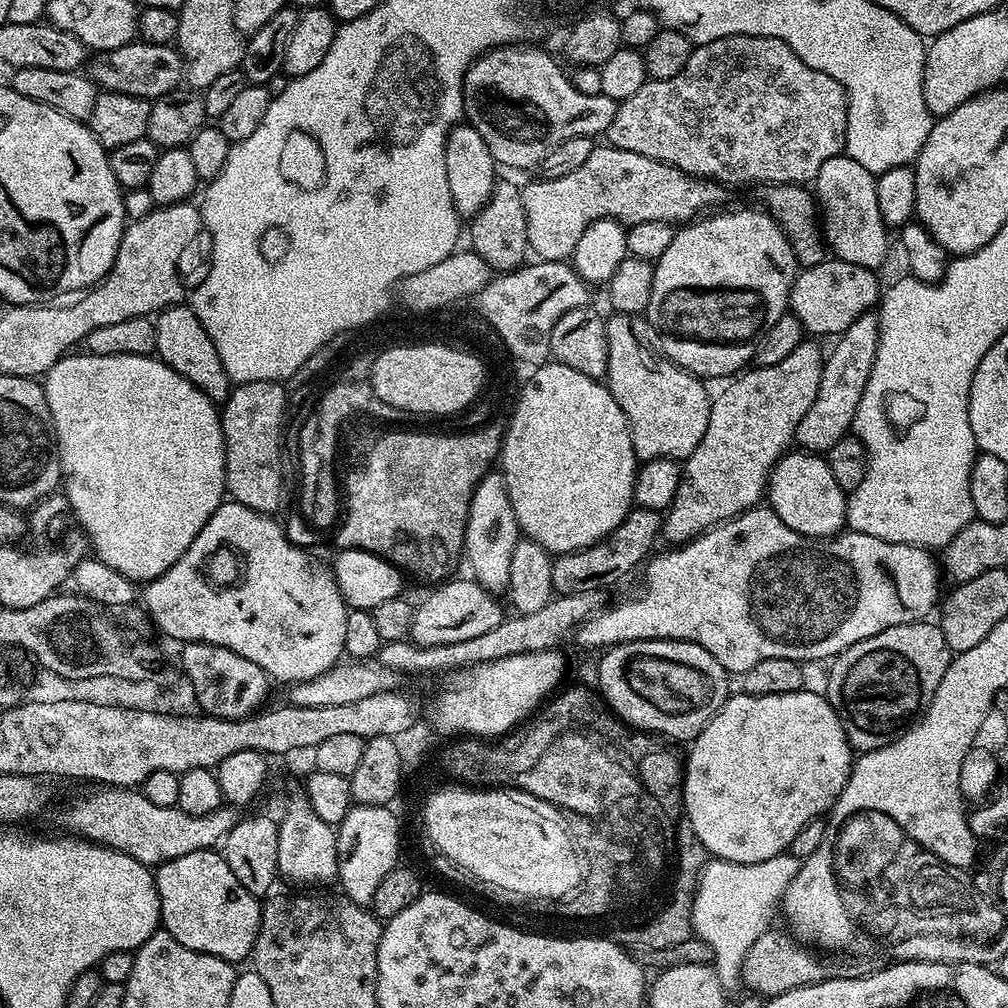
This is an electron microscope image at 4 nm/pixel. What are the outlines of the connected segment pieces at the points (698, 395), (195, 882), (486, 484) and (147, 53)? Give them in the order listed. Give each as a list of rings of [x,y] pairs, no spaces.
[[[617,312],[609,315],[608,375],[606,383],[614,402],[622,406],[637,461],[670,458],[677,462],[688,459],[706,426],[710,422],[713,397],[708,396],[705,381],[679,368],[676,363],[658,351],[654,343],[652,325],[643,315],[631,316]]]
[[[209,850],[182,854],[182,858],[174,858],[170,862],[159,865],[155,869],[156,893],[160,899],[160,922],[163,931],[169,932],[182,946],[190,946],[190,950],[198,950],[202,954],[214,954],[223,960],[233,962],[247,961],[252,955],[252,947],[258,938],[260,929],[261,901],[251,896],[234,878],[234,870],[230,870],[219,851]]]
[[[499,470],[487,472],[478,482],[474,494],[470,498],[470,510],[466,522],[466,534],[464,535],[464,554],[466,568],[470,571],[471,579],[482,585],[487,592],[500,594],[505,591],[510,582],[510,561],[514,559],[514,546],[522,539],[522,533],[518,522],[514,518],[514,506],[510,506],[510,494],[506,490],[504,473]]]
[[[133,42],[109,52],[95,53],[86,72],[95,82],[97,89],[130,94],[151,102],[181,87],[184,80],[184,60],[172,44]]]

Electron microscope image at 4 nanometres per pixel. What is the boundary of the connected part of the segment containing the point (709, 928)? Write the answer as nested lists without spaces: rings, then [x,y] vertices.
[[[791,854],[766,858],[766,862],[735,864],[709,859],[692,898],[692,931],[699,943],[714,950],[714,967],[725,981],[734,981],[744,965],[744,956],[764,932],[769,931],[772,915],[777,915],[784,892],[798,874],[801,861]]]

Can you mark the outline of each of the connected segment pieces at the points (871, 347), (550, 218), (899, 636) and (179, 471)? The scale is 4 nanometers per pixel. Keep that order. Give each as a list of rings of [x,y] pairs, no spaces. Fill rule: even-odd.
[[[875,311],[864,312],[844,332],[841,332],[836,344],[827,353],[822,370],[822,382],[818,382],[818,398],[810,402],[810,410],[798,422],[795,443],[803,451],[813,454],[826,454],[842,439],[852,432],[854,414],[858,402],[862,402],[862,390],[870,378],[870,370],[876,361],[878,338],[880,337],[880,318]]]
[[[593,147],[590,158],[571,174],[549,180],[536,178],[533,184],[523,185],[521,198],[525,204],[528,246],[540,255],[537,257],[541,261],[567,261],[586,226],[599,220],[619,220],[625,226],[638,222],[666,222],[680,226],[723,205],[720,203],[726,188],[715,180],[701,180],[630,150],[603,147]]]
[[[917,622],[890,626],[882,634],[854,642],[835,657],[826,695],[840,716],[852,749],[860,754],[873,752],[905,731],[910,721],[930,706],[953,655],[939,623]]]
[[[65,354],[54,367],[45,372],[42,377],[42,387],[44,397],[50,406],[50,414],[52,415],[52,428],[56,431],[56,448],[60,451],[60,470],[62,473],[62,494],[68,499],[68,507],[71,515],[76,515],[76,520],[81,524],[83,535],[92,543],[95,559],[102,561],[106,566],[110,566],[118,574],[122,574],[127,580],[133,582],[147,582],[158,578],[162,574],[166,574],[170,570],[170,566],[174,566],[174,562],[178,562],[178,558],[182,558],[182,554],[186,554],[186,550],[190,546],[190,542],[194,542],[194,538],[198,534],[198,530],[202,530],[202,526],[206,526],[206,522],[210,522],[210,518],[214,514],[214,510],[218,510],[218,506],[225,503],[226,489],[226,458],[224,457],[224,435],[222,434],[222,426],[220,425],[220,412],[217,405],[206,394],[202,394],[202,390],[198,390],[198,386],[194,386],[186,378],[182,378],[182,374],[178,374],[170,366],[166,366],[163,360],[155,355],[151,356],[94,356],[91,354],[83,354],[84,356],[72,356],[76,354]]]

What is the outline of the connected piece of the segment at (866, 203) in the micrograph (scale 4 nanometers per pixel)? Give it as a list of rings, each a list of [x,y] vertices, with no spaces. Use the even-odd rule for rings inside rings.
[[[841,154],[822,164],[814,181],[814,194],[825,243],[833,257],[851,265],[879,269],[888,252],[890,232],[878,208],[875,175],[847,154]]]

